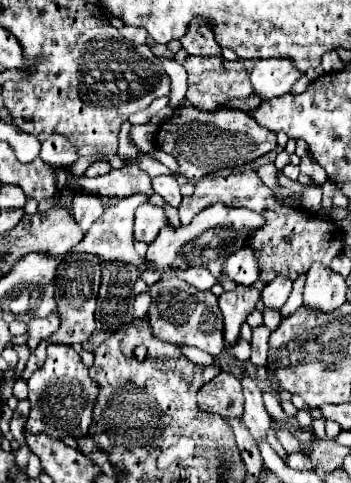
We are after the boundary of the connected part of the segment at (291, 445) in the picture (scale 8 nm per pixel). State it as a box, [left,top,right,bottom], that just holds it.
[278,432,302,454]

